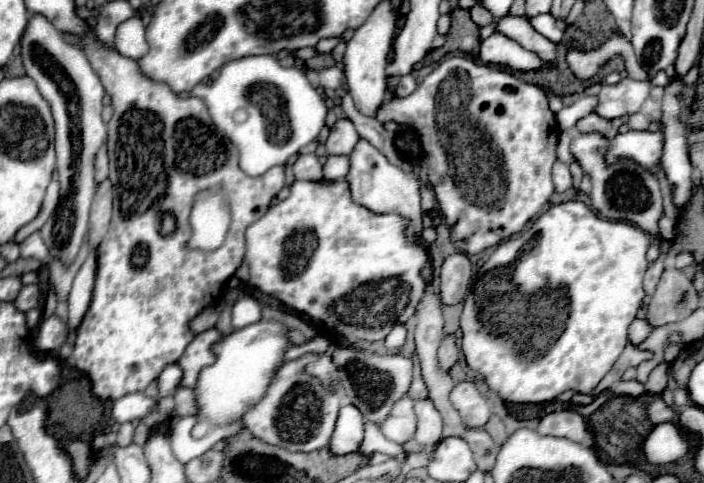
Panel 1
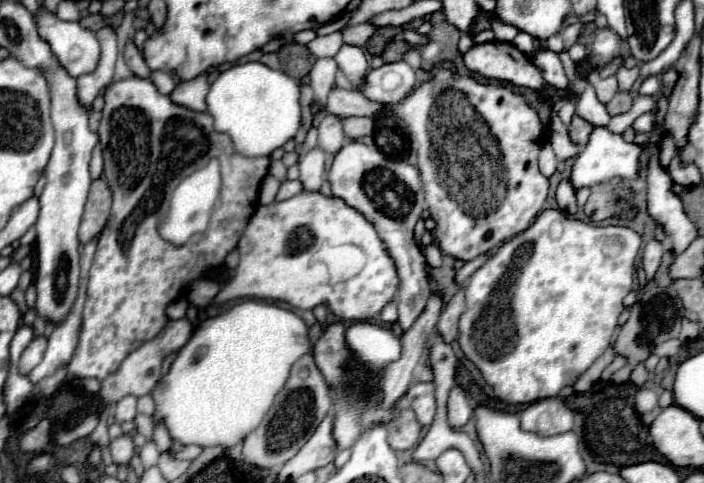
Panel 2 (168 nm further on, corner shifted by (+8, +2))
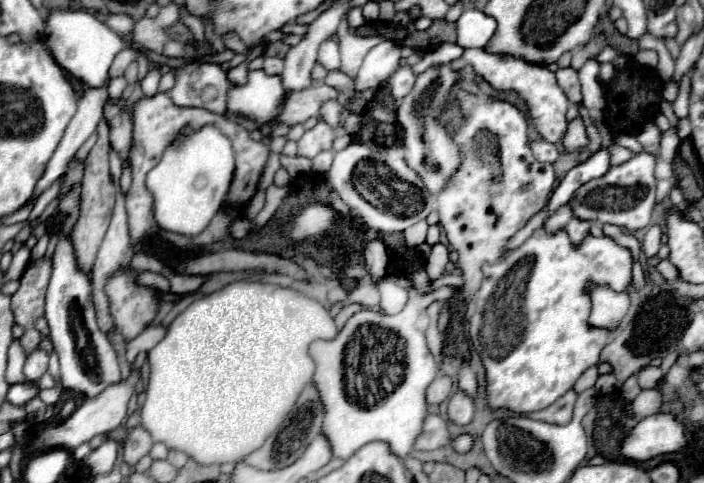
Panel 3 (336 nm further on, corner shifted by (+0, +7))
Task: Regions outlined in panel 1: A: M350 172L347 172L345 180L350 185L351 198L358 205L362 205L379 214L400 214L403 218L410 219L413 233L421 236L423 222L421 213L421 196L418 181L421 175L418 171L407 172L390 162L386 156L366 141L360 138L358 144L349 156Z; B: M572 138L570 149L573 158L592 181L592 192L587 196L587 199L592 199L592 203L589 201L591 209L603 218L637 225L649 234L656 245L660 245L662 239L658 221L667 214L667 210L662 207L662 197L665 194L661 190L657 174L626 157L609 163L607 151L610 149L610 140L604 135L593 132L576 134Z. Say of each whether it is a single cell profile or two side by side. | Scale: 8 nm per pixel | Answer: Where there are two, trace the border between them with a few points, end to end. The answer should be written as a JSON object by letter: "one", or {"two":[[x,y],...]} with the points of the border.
{"A":"one","B":"one"}

